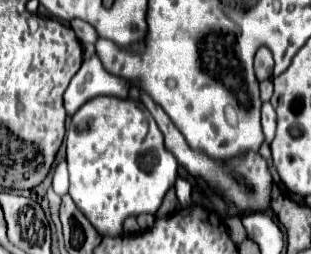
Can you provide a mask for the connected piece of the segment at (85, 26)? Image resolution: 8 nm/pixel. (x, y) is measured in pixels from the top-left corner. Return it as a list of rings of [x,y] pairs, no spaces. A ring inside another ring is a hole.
[[[72,20],[70,26],[74,28],[74,32],[78,34],[78,38],[80,38],[84,44],[96,44],[98,32],[94,30],[92,24],[88,24],[88,22],[84,22],[84,20]]]

